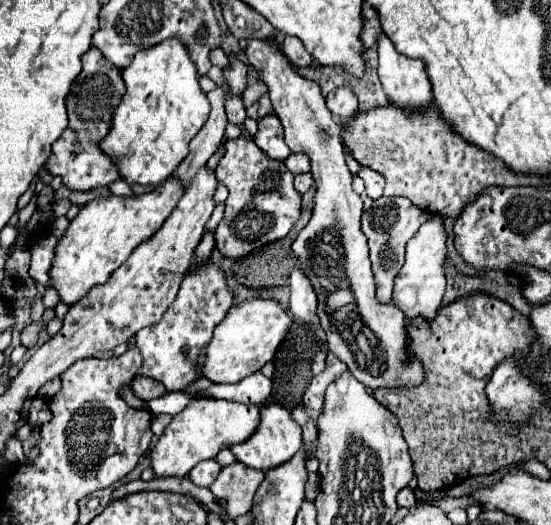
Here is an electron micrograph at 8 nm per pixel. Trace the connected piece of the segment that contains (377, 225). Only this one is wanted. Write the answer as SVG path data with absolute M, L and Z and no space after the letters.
M386 196L374 200L374 204L362 214L362 232L368 238L370 262L372 262L372 272L374 272L374 280L376 280L376 298L382 304L388 304L392 300L394 278L398 276L400 268L404 266L406 240L418 232L418 228L426 222L426 218L428 218L428 212L416 208L410 200L386 198Z

